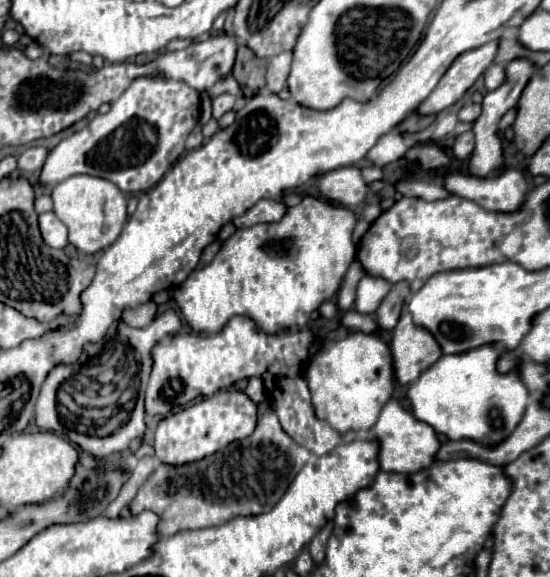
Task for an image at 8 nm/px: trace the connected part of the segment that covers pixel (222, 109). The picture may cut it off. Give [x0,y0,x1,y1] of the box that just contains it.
[213,93,235,119]

